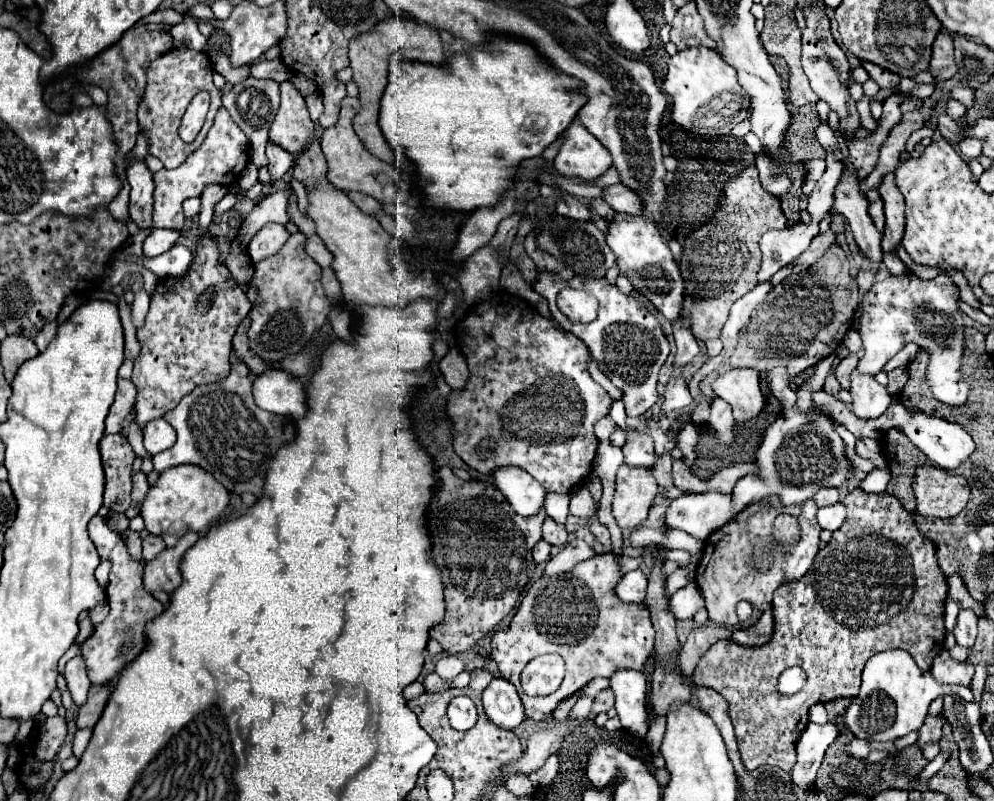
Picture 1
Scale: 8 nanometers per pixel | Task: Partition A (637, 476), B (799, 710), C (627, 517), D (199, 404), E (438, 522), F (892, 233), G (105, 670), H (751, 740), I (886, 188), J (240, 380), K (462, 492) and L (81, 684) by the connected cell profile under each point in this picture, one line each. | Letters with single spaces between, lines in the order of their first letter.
A C
B H
D J
E K
F I
G
L

